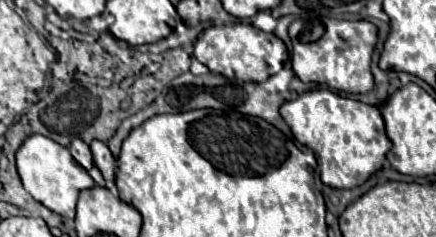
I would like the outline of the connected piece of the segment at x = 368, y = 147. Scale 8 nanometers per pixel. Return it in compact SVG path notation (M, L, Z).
M328 88L300 94L296 100L286 102L280 108L280 114L286 120L286 124L290 126L294 140L308 146L316 154L316 160L320 166L320 178L326 186L332 186L332 188L354 188L354 186L364 184L374 172L378 172L382 168L386 152L392 146L392 142L388 142L388 136L384 130L382 114L376 106L370 106L370 104L364 104L364 102L358 102L352 98L342 98L334 92L330 92Z

